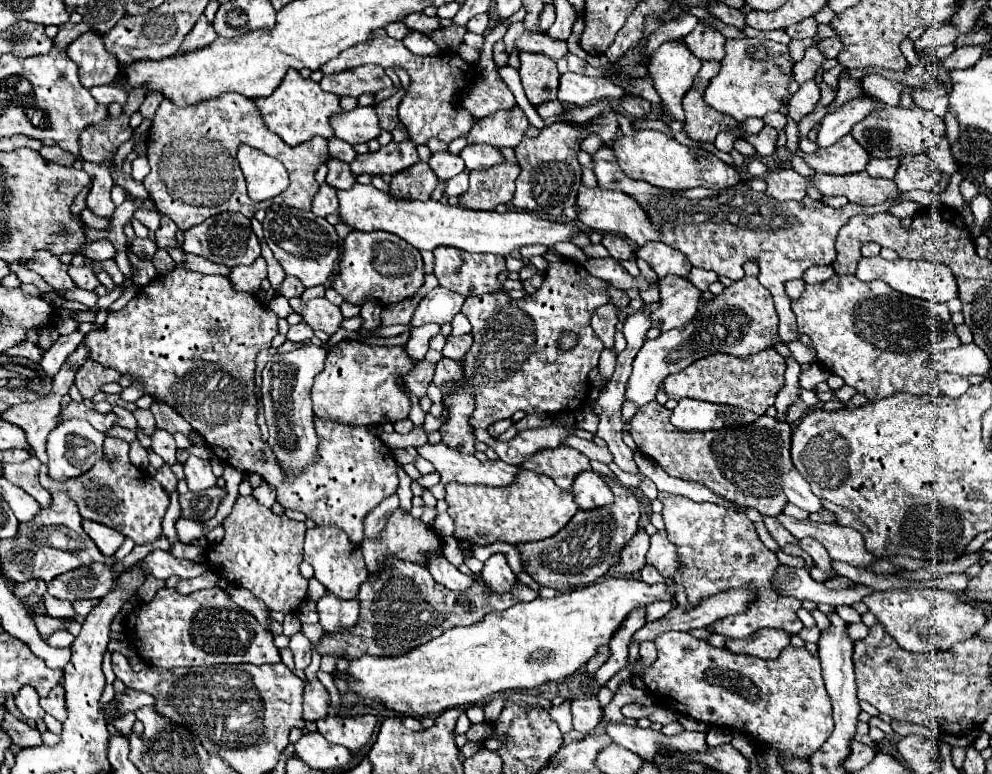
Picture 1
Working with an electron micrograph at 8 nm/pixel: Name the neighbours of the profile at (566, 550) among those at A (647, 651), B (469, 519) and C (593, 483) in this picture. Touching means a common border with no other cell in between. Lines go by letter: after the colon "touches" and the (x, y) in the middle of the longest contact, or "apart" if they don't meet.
A: apart
B: touches (550, 536)
C: touches (604, 504)

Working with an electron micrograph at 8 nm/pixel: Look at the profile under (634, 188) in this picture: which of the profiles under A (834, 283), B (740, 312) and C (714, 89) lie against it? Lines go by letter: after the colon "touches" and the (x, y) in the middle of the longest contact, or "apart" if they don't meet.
A: touches (794, 317)
B: touches (774, 306)
C: apart

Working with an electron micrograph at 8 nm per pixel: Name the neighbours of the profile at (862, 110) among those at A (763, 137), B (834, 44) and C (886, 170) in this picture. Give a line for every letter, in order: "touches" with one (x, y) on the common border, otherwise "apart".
A: apart
B: apart
C: apart

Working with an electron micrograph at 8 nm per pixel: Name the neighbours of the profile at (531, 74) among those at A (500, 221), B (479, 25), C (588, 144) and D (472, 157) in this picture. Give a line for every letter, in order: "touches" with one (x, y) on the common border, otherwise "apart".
A: apart
B: apart
C: apart
D: apart

